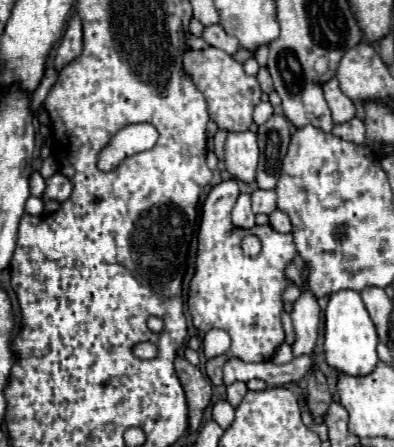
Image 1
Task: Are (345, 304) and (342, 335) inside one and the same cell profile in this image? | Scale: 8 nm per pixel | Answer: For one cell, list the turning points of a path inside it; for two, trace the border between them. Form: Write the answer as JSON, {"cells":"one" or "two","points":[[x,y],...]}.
{"cells":"one","points":[[346,320]]}

